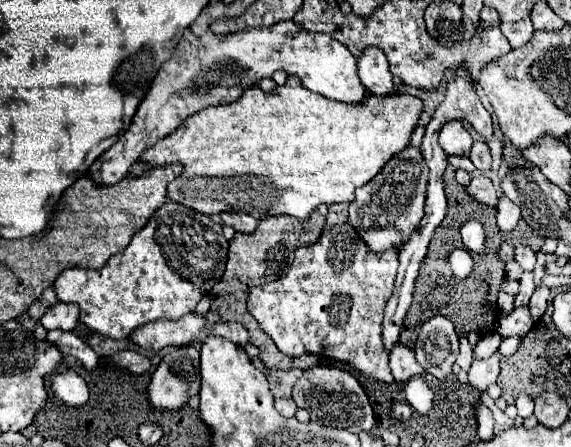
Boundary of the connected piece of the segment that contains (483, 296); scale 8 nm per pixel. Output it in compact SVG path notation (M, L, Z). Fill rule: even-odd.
M449 164L447 170L443 172L443 186L445 186L445 196L449 200L449 206L447 206L447 216L443 220L443 224L435 230L433 238L431 238L431 244L429 244L429 250L427 250L427 256L421 264L421 270L419 270L419 276L415 280L415 292L413 292L413 302L409 306L409 312L405 316L405 322L403 322L403 332L401 332L401 338L399 342L403 346L415 346L415 340L417 340L417 334L423 326L425 320L433 318L433 316L445 316L449 318L457 330L481 330L481 328L493 328L495 326L495 320L499 316L499 310L497 310L497 294L499 294L499 284L501 280L505 278L505 266L499 258L499 246L501 242L509 242L509 244L527 244L531 246L533 250L539 250L545 242L545 238L537 236L537 232L531 232L531 228L519 220L515 232L509 232L509 234L501 234L497 224L495 224L495 214L497 214L497 208L493 206L485 206L481 202L477 202L473 196L467 194L467 190L455 180L455 168ZM469 216L473 216L475 220L479 220L485 228L485 236L487 236L487 242L485 242L485 250L481 254L475 254L475 270L471 272L471 276L467 280L459 280L453 276L451 268L449 268L449 254L461 246L461 234L459 234L459 228L469 220Z

